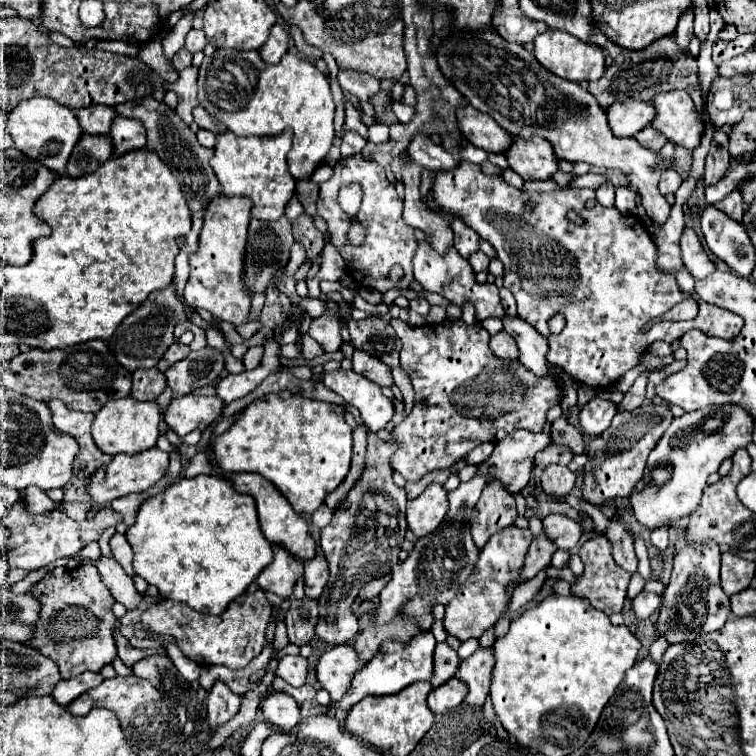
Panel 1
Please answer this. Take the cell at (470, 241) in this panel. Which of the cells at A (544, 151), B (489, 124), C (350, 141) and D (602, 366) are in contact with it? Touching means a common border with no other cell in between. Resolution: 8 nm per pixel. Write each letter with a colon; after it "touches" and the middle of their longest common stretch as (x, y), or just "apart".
A: apart
B: apart
C: apart
D: touches (466, 223)

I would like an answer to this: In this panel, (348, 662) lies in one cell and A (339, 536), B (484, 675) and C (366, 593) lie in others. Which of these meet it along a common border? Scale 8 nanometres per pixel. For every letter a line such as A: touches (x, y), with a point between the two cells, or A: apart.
A: touches (338, 644)
B: apart
C: apart

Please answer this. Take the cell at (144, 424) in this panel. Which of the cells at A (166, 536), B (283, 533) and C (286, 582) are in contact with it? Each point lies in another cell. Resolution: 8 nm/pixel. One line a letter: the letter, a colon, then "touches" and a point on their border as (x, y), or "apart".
A: apart
B: apart
C: apart

